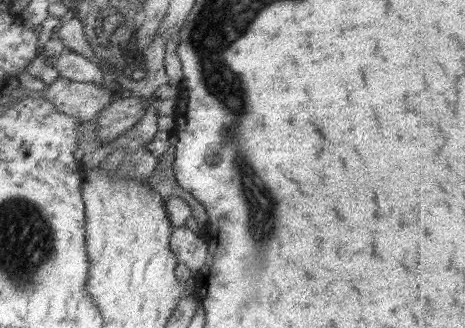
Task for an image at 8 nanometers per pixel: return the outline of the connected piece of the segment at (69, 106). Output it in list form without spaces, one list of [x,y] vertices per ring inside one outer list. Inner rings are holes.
[[[59,77],[46,87],[45,98],[60,113],[82,122],[94,120],[112,101],[112,86],[74,82]]]

